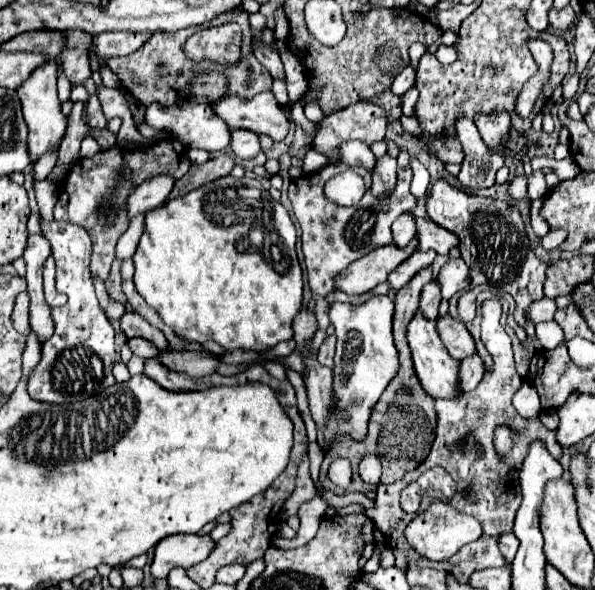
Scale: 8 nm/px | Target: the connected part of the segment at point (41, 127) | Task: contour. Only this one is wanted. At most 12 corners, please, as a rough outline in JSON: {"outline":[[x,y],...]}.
{"outline":[[38,66],[16,94],[30,158],[56,148],[66,116],[56,96],[58,66]]}

